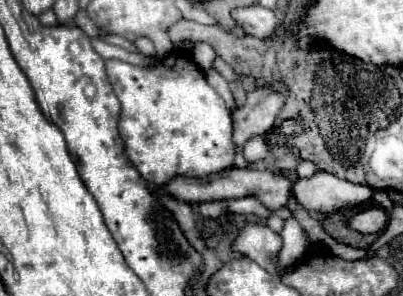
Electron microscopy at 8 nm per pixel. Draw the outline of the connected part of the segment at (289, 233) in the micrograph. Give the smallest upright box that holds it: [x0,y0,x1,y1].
[279,218,309,272]

